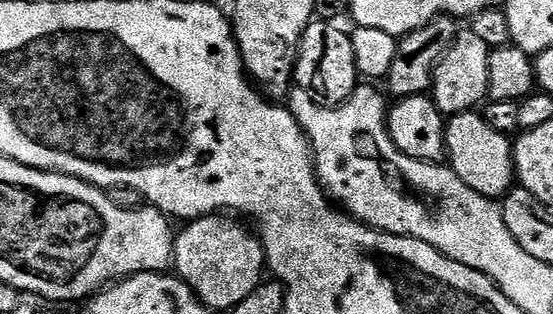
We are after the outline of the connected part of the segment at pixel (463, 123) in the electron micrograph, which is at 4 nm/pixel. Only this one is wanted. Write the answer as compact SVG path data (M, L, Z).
M482 113L457 114L447 122L447 158L453 173L486 198L502 199L516 181L512 139L489 128Z

